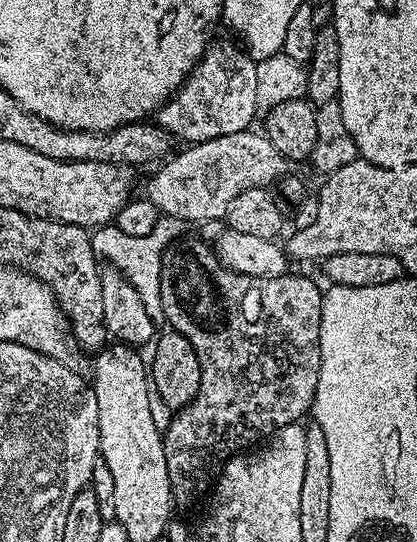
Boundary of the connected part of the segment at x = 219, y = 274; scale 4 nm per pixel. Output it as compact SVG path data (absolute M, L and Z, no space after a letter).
M178 240L170 242L162 254L162 312L164 321L172 329L178 330L187 340L191 340L191 348L195 348L195 356L199 356L201 365L201 383L199 392L193 402L188 402L182 410L174 413L170 426L163 433L165 440L165 455L167 456L167 476L171 480L173 500L178 507L189 506L200 494L208 495L219 471L234 454L268 439L279 428L283 428L292 422L301 422L312 411L315 392L319 388L319 376L321 375L321 353L319 352L319 324L321 323L321 299L322 287L317 287L309 278L301 274L286 272L278 278L256 278L239 272L231 272L217 258L216 249L205 242L185 242Z

